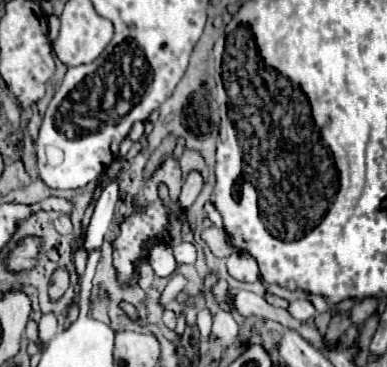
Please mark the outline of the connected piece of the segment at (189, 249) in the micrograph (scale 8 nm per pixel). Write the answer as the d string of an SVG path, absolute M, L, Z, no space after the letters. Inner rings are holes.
M180 242L174 246L174 258L178 264L194 264L196 262L196 246L192 242Z

